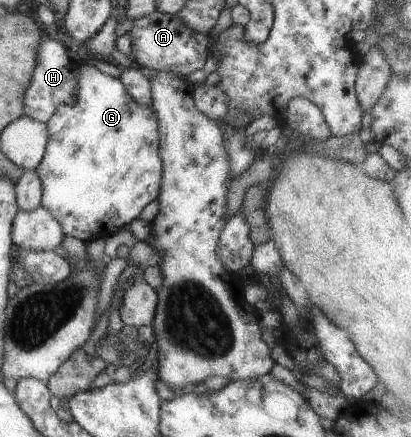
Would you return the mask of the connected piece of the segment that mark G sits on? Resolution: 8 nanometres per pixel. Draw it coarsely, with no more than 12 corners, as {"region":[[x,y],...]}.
{"region":[[78,63],[34,172],[64,236],[159,193],[155,112]]}

